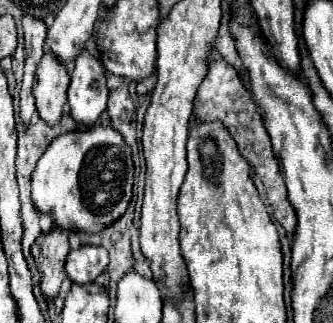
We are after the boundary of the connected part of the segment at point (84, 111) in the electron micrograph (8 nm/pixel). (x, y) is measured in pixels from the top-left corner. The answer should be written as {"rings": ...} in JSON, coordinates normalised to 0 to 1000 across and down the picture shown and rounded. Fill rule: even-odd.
{"rings":[[[252,155],[252,167],[228,180],[228,211],[210,235],[210,353],[240,384],[276,384],[318,341],[318,310],[318,211],[282,161]]]}

